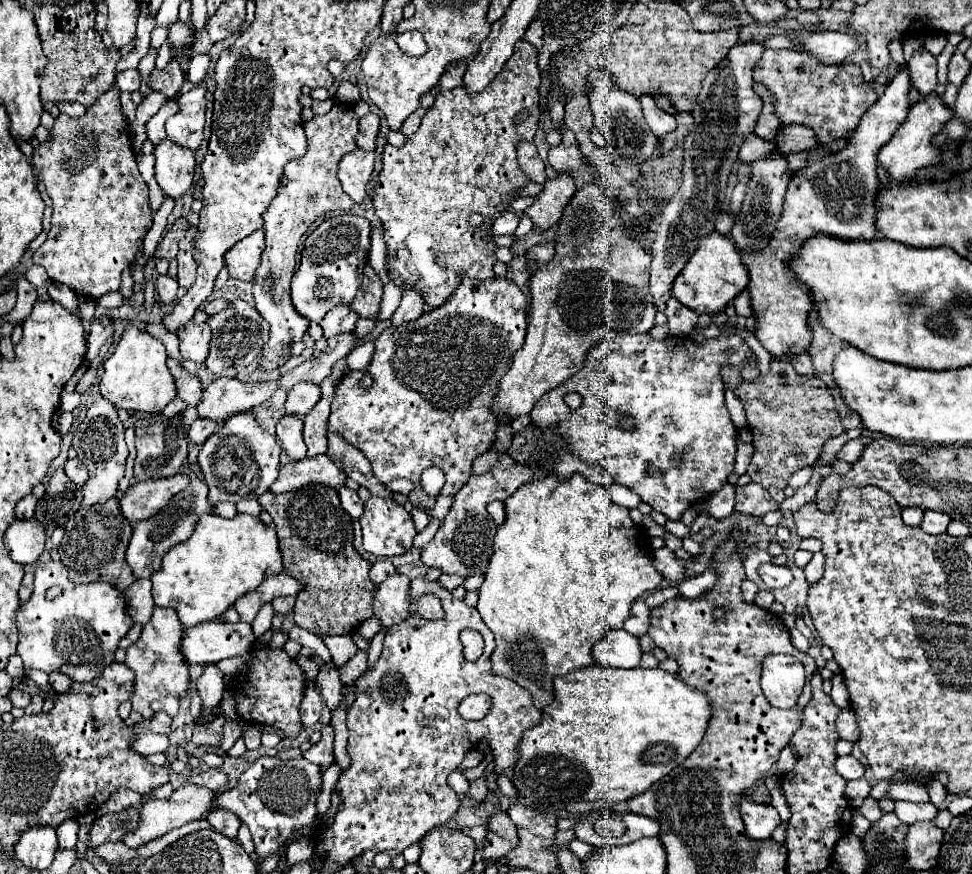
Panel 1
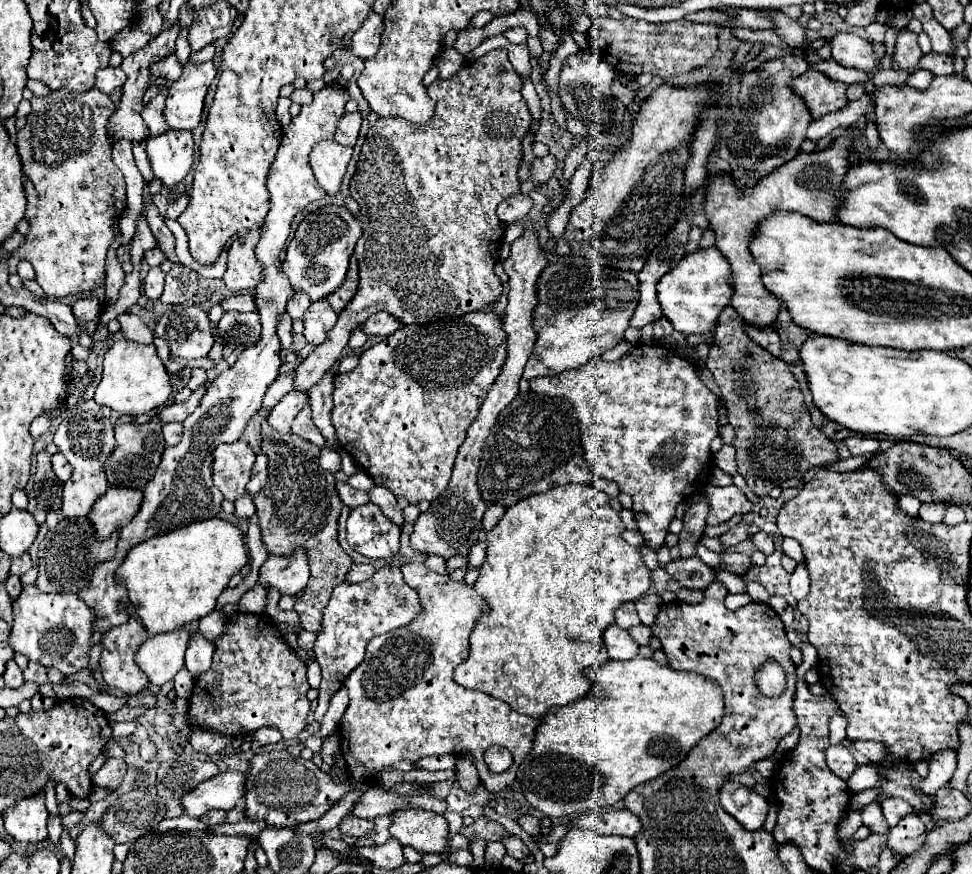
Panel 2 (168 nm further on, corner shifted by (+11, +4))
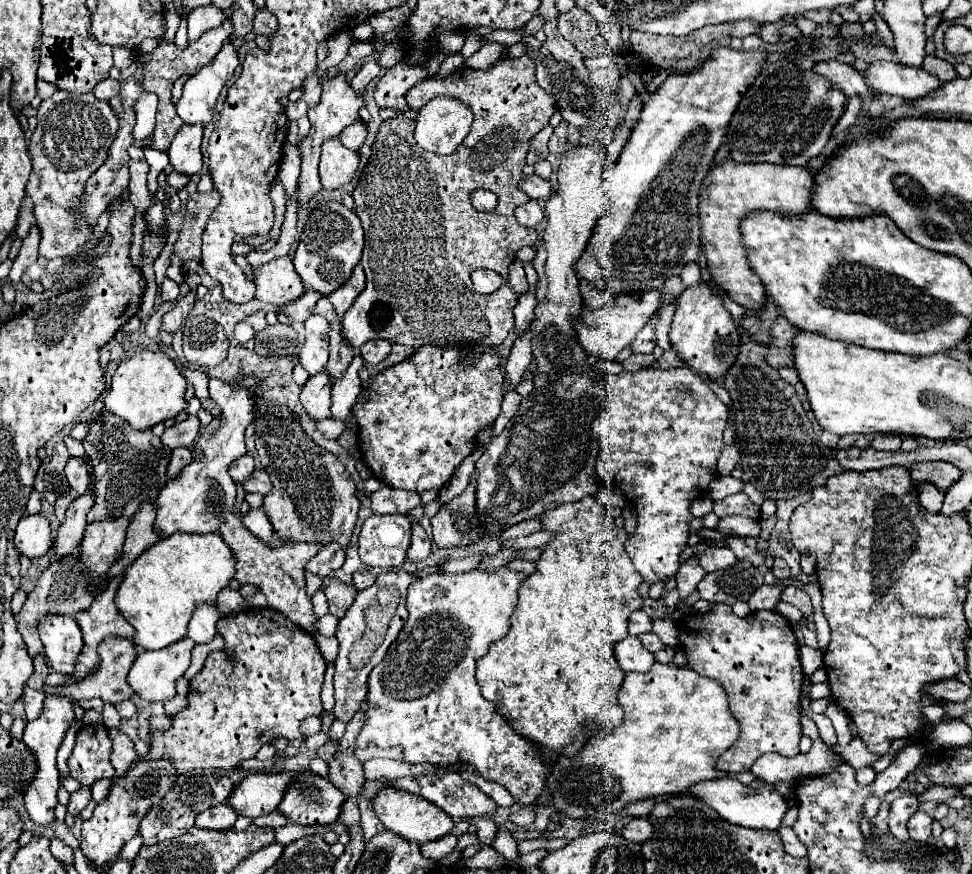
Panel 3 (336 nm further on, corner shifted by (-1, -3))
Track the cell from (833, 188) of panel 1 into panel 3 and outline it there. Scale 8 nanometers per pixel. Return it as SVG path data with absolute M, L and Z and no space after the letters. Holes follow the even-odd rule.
M724 160L712 166L700 188L700 228L702 250L708 262L712 282L744 308L760 308L764 302L764 284L748 266L740 236L740 220L752 210L772 210L778 214L804 214L810 210L814 176L806 168L784 164L752 164Z

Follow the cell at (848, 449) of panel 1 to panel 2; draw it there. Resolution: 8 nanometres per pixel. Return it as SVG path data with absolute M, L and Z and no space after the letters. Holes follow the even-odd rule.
M854 435L844 439L844 445L850 449L850 455L866 455L866 453L876 453L880 449L878 437L864 437L864 435Z

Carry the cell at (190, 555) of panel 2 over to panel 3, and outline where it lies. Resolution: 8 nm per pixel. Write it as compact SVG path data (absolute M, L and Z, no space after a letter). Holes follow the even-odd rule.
M176 532L168 538L162 538L146 552L142 552L134 564L124 570L124 578L116 590L114 602L118 612L134 626L134 636L130 638L134 646L144 650L162 650L186 636L186 626L192 618L192 610L200 600L216 600L218 592L230 584L234 576L234 556L230 548L222 542L220 534L186 534Z

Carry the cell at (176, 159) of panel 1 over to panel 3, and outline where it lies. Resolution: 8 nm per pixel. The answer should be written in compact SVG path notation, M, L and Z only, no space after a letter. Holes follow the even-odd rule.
M182 124L176 132L168 156L170 164L176 172L194 176L202 170L202 154L200 154L200 142L202 142L202 126L200 124Z

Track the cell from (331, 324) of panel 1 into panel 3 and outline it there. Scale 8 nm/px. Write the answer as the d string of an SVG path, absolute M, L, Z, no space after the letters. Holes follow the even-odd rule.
M312 314L306 322L306 342L300 350L300 364L312 376L322 372L328 362L328 320Z

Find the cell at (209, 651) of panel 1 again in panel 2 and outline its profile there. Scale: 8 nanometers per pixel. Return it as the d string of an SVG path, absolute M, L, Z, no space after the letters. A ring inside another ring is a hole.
M176 629L172 633L162 633L144 641L136 653L140 669L150 679L150 685L162 687L184 667L184 653L190 643L190 633L186 629Z

